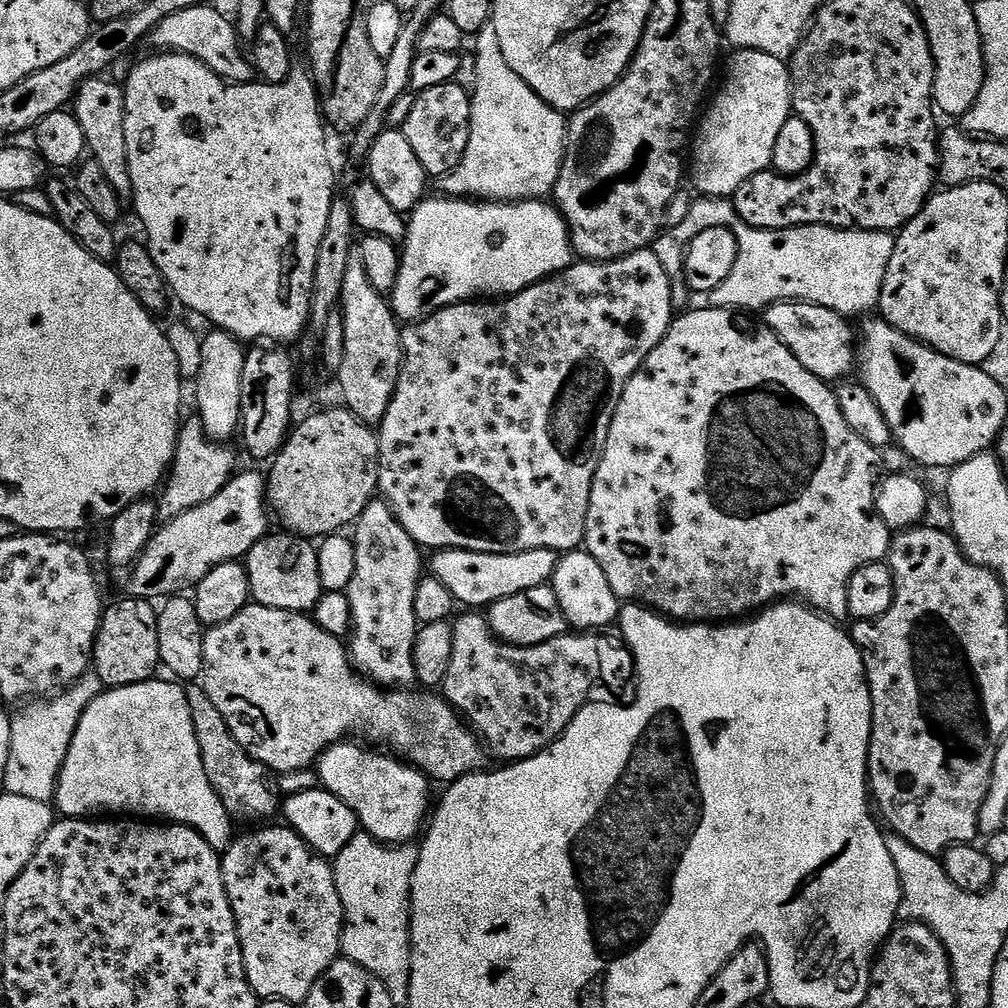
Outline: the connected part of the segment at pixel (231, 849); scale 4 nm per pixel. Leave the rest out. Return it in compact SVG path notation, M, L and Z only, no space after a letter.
M260 826L255 830L248 830L245 836L237 835L232 843L228 845L227 852L223 853L222 856L224 885L226 886L226 894L230 898L230 906L234 910L236 933L242 946L244 969L250 986L255 990L261 1001L285 1000L293 1006L300 1006L303 1005L304 999L310 994L314 982L318 982L318 978L322 978L322 974L326 974L326 970L341 955L340 937L344 935L344 907L338 898L338 886L336 885L336 874L333 865L325 857L313 852L307 842L301 836L296 835L291 828L287 826L281 826L281 828L268 827L272 826Z

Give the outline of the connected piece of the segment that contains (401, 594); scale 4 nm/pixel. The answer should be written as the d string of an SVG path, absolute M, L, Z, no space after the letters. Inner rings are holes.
M373 498L366 506L354 525L354 531L356 569L346 589L348 609L352 611L352 663L377 685L411 685L416 678L412 647L418 627L414 614L414 590L418 590L422 575L422 549L410 534L406 534L391 506L380 498Z

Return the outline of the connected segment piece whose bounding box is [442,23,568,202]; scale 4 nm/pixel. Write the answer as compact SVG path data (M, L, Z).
M489 23L474 37L476 43L476 85L471 85L472 121L470 142L466 154L454 171L443 177L443 195L448 198L471 198L477 202L519 202L544 200L556 191L558 174L564 161L564 146L568 143L568 126L565 113L551 108L533 88L526 86L506 62L498 30Z

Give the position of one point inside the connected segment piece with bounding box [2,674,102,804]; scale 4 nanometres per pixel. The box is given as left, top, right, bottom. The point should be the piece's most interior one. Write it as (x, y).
(40, 737)

